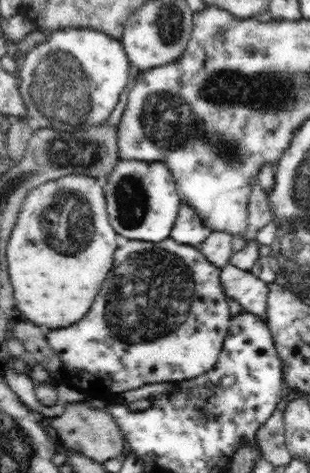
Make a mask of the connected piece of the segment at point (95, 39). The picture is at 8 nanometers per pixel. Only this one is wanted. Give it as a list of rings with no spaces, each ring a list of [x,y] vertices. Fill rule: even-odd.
[[[63,29],[33,47],[24,59],[16,84],[33,130],[54,128],[73,132],[107,123],[121,94],[129,85],[132,68],[121,41],[93,29]]]

